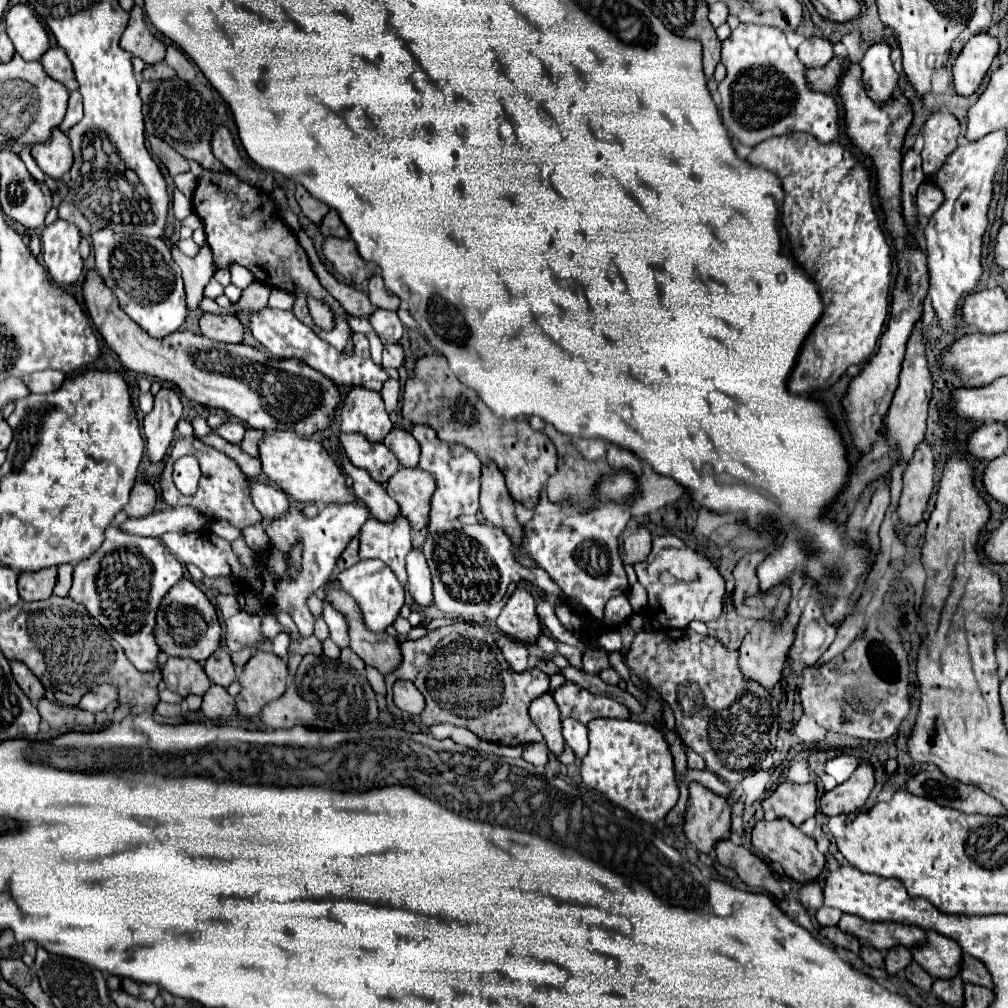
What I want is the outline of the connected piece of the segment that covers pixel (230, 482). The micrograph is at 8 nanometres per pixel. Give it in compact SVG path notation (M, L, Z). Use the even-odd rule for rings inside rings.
M185 436L185 438L179 438L171 450L171 456L165 464L165 470L163 470L163 476L159 480L161 484L161 492L163 492L163 500L169 504L169 506L195 506L201 514L205 514L207 518L215 520L215 518L225 518L229 520L235 528L243 530L251 524L257 524L261 522L261 514L257 512L257 508L253 506L251 502L251 496L249 496L249 480L247 476L241 472L241 468L237 466L237 462L233 458L229 458L227 454L215 450L213 446L207 446L203 442L199 442L195 436ZM187 454L193 454L197 460L199 460L199 466L201 466L201 480L199 480L199 490L195 496L183 496L177 486L173 484L173 470L169 466L175 464L177 458L181 456L187 456Z

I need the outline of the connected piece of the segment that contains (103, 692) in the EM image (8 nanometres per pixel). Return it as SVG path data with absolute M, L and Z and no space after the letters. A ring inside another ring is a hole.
M105 684L105 686L97 686L97 688L93 688L91 692L87 692L87 694L81 698L79 708L97 714L97 712L105 710L105 708L107 708L111 702L115 702L115 700L117 700L117 690L115 690L113 686L107 686L107 684Z

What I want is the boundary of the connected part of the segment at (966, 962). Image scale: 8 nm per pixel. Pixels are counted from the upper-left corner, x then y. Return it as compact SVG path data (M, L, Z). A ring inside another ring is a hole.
M963 954L959 976L963 978L963 982L971 982L971 984L979 984L979 986L989 986L989 988L993 986L987 968L979 960L971 958L969 954Z

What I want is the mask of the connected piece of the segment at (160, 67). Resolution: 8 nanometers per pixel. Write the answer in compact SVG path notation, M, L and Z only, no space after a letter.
M157 62L157 64L147 66L143 70L143 78L145 80L161 80L161 78L171 78L171 76L175 76L175 72L165 62Z

